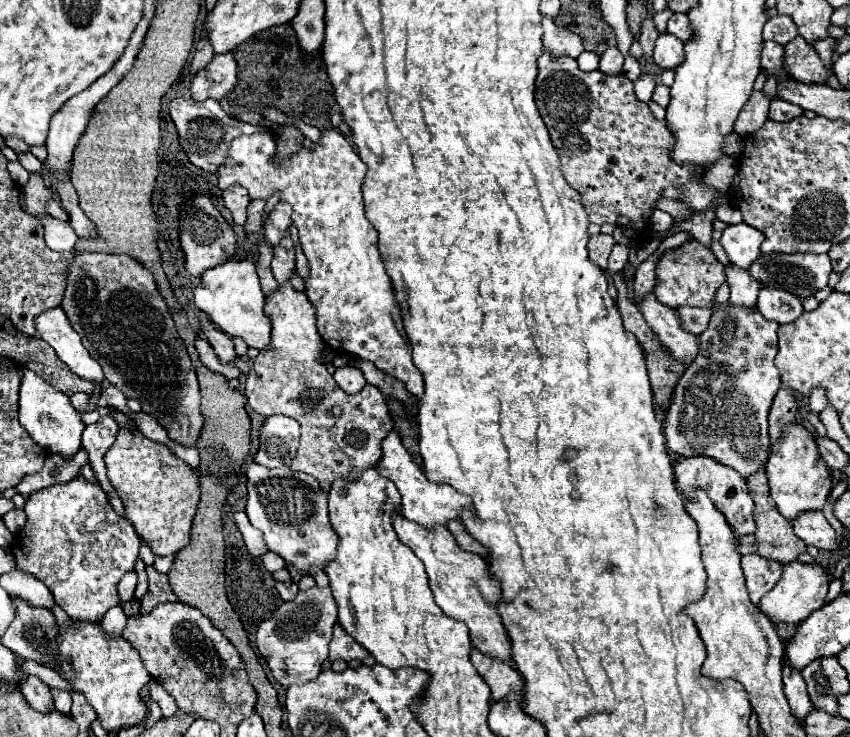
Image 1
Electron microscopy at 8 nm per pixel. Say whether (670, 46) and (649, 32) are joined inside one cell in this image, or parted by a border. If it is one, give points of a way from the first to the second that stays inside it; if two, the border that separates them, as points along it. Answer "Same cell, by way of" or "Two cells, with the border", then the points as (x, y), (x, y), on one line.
Two cells, with the border (653, 64), (655, 42), (657, 41), (657, 38), (660, 34)

